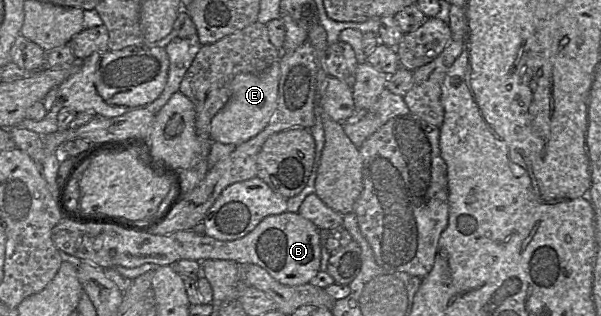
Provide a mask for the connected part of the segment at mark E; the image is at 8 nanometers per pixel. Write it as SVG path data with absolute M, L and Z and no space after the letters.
M275 61L257 75L250 73L236 75L230 84L231 96L228 102L211 120L211 139L238 146L260 133L269 124L277 108L279 78L279 61Z

